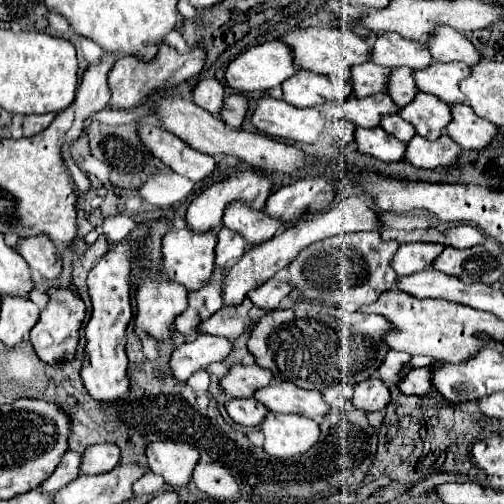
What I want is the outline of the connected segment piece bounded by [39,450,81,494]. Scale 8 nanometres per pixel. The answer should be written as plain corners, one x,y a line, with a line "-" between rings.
69,450
63,460
59,462
59,466
55,468
55,472
39,486
45,494
55,494
57,490
61,490
63,486
67,486
71,480
75,480
79,476
79,464
81,464
81,456
73,450

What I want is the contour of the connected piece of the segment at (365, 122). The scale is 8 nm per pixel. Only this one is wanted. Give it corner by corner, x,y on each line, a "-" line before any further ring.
373,94
367,98
347,98
341,102
329,102
319,108
325,118
345,118
361,128
377,128
381,118
387,114
397,114
399,106
389,94

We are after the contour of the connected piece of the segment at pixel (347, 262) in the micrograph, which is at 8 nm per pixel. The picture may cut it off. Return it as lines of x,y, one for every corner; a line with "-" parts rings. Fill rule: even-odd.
379,232
341,234
341,236
331,236
315,244
309,244
297,254
297,258
291,260
287,268
293,286
307,300
319,300
323,304
335,306
345,298
351,298
351,304
363,306
375,302
397,280
397,274
391,268
393,252
397,252
397,248
399,242
395,240
385,242
381,240
-
345,288
349,288
349,292
345,292

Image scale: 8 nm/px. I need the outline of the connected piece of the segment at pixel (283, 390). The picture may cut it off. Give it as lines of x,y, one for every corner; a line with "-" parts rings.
277,382
269,388
255,392
255,398
273,412
299,414
307,418
323,418
329,412
329,404
317,390
303,390
289,382

